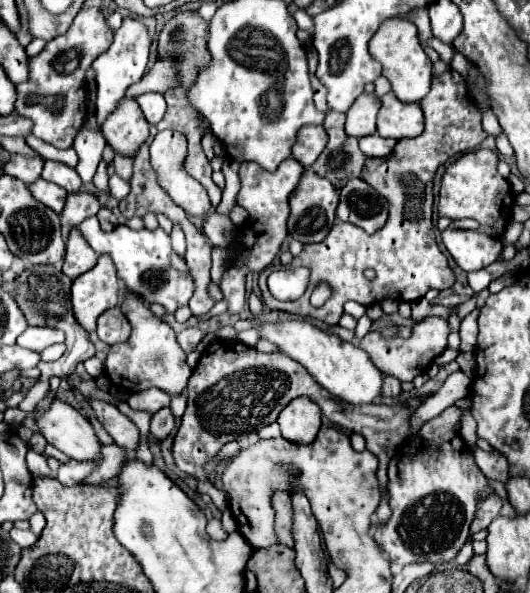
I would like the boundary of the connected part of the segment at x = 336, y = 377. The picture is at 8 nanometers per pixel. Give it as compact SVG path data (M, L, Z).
M237 321L237 332L245 329L257 329L259 335L271 343L275 343L283 353L287 353L291 359L299 361L305 369L311 371L317 383L321 383L325 389L331 391L331 395L345 399L353 405L371 403L381 395L381 371L371 363L369 355L355 347L353 343L341 341L337 335L331 335L309 321L281 321L281 323L257 323L257 321Z

